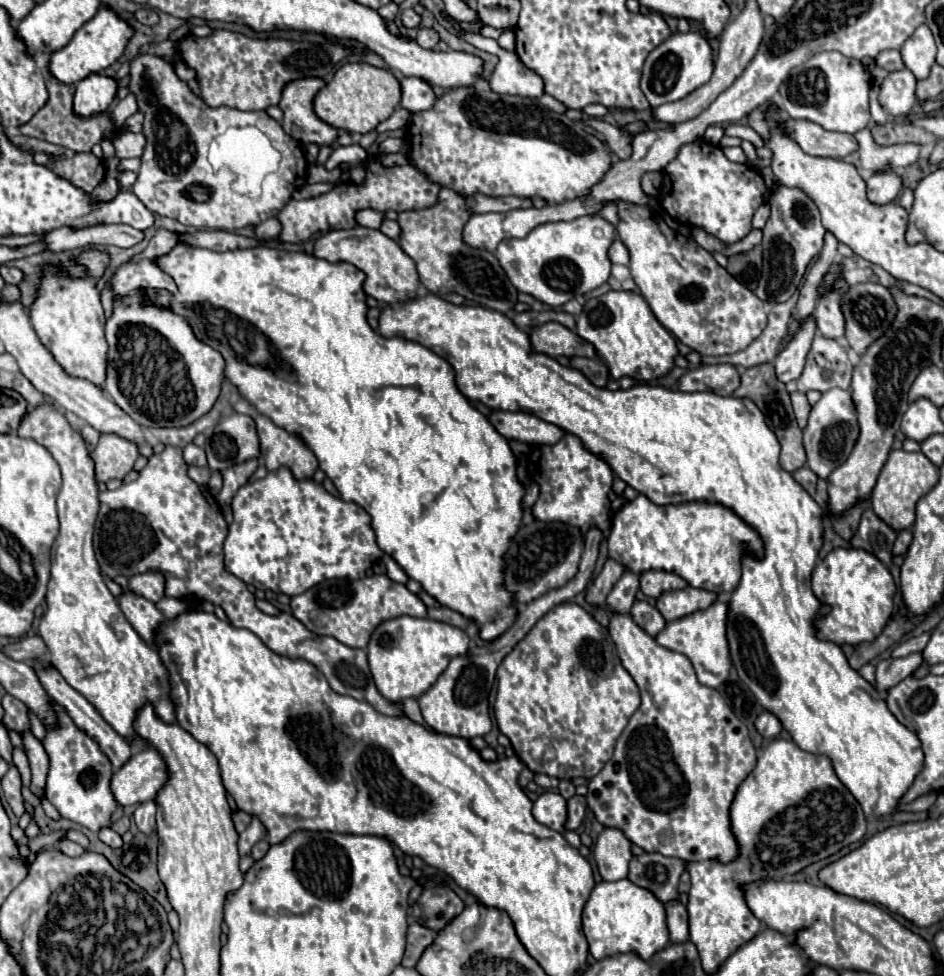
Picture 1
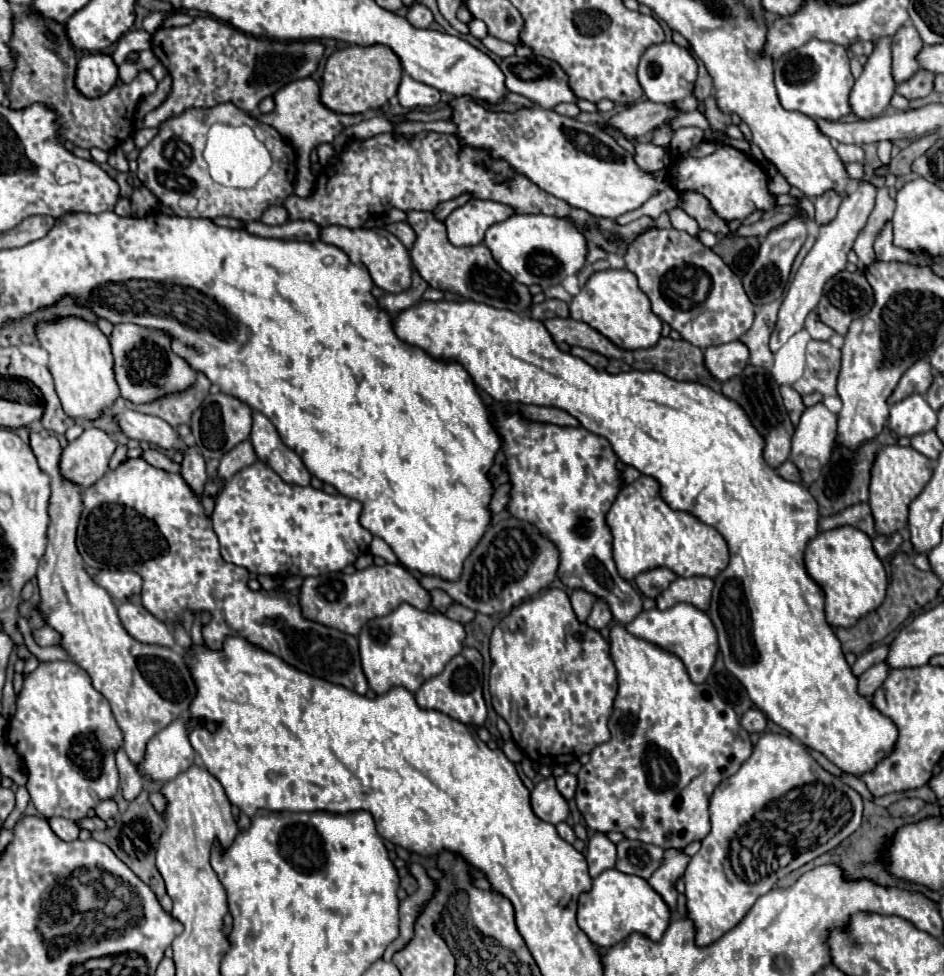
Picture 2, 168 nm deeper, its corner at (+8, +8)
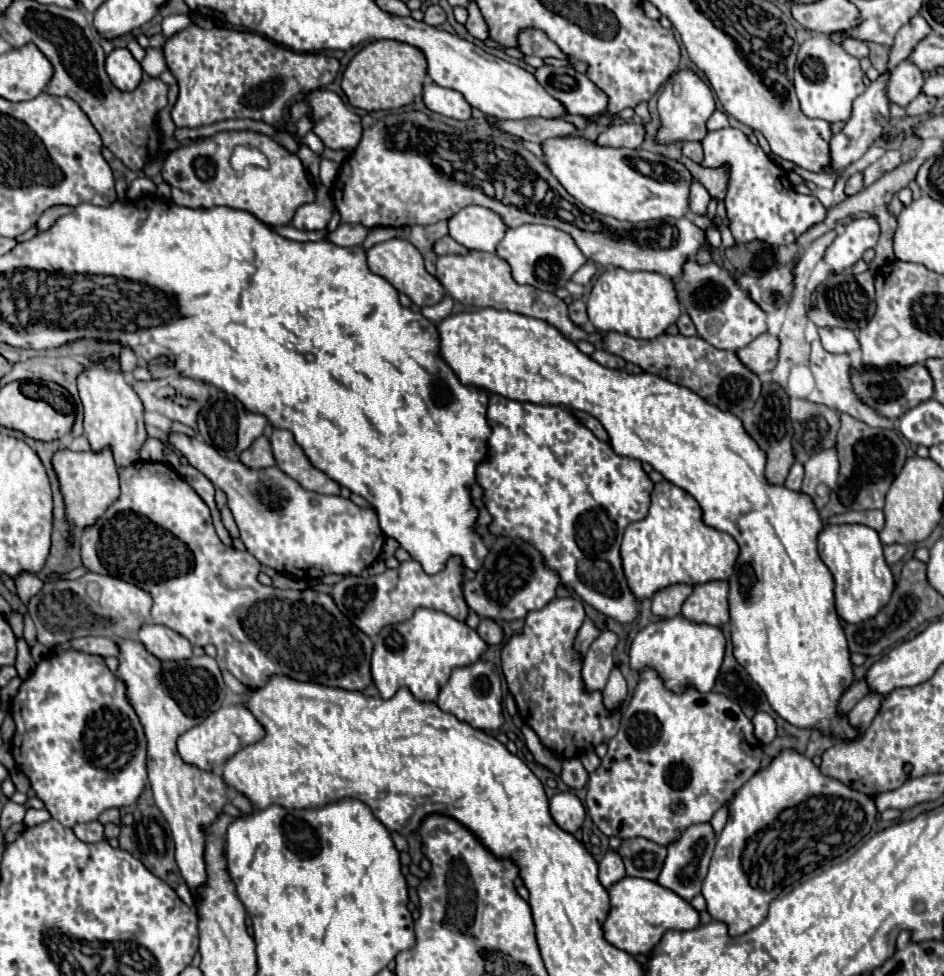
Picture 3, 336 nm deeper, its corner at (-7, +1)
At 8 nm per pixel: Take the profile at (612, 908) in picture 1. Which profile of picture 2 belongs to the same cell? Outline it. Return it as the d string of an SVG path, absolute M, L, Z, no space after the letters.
M615 868L605 870L597 878L593 878L593 888L579 896L577 924L599 948L609 948L633 932L649 936L649 940L661 940L663 932L669 926L669 920L671 914L667 904L649 886L647 880L623 874Z

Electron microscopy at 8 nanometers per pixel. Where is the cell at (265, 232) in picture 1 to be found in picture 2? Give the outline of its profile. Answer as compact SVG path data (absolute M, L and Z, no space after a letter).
M269 206L263 216L261 216L261 222L263 224L285 224L289 218L287 218L287 210L283 206Z

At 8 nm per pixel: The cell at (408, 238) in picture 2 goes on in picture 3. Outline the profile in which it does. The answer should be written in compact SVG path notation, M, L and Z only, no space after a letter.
M452 237L438 239L434 249L436 249L438 255L466 255L468 253L468 249L464 245L460 245L460 243L456 243Z

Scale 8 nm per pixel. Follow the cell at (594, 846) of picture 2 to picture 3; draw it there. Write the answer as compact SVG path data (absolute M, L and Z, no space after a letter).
M608 851L602 857L602 861L598 863L598 879L600 879L600 883L608 889L616 881L620 881L624 875L626 875L626 871L624 871L624 863L622 863L620 855L616 851Z

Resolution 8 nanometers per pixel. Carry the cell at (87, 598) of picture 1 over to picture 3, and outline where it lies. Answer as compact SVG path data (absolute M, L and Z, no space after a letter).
M118 639L118 645L120 667L116 675L126 683L128 699L144 725L148 739L148 777L154 791L154 803L172 829L172 839L176 843L176 865L196 903L196 889L206 883L204 831L222 813L222 807L228 801L228 785L220 775L200 771L198 767L184 763L176 751L176 739L194 725L200 725L212 711L224 705L226 685L222 681L218 663L208 655L164 663L150 655L138 641Z

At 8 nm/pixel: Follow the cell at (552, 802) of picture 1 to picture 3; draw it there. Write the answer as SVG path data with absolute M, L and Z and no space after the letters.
M558 793L550 799L550 815L560 829L576 833L584 823L586 811L574 793Z

